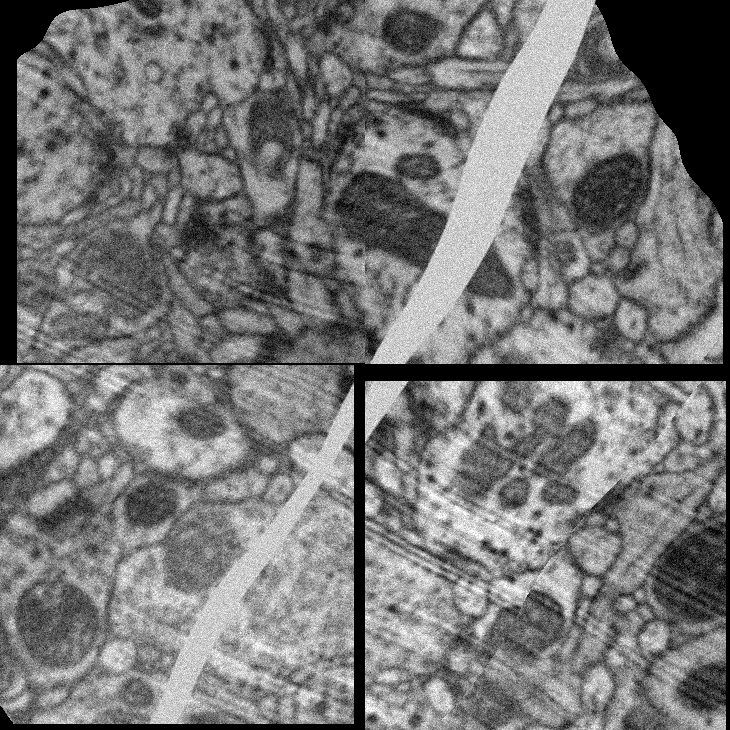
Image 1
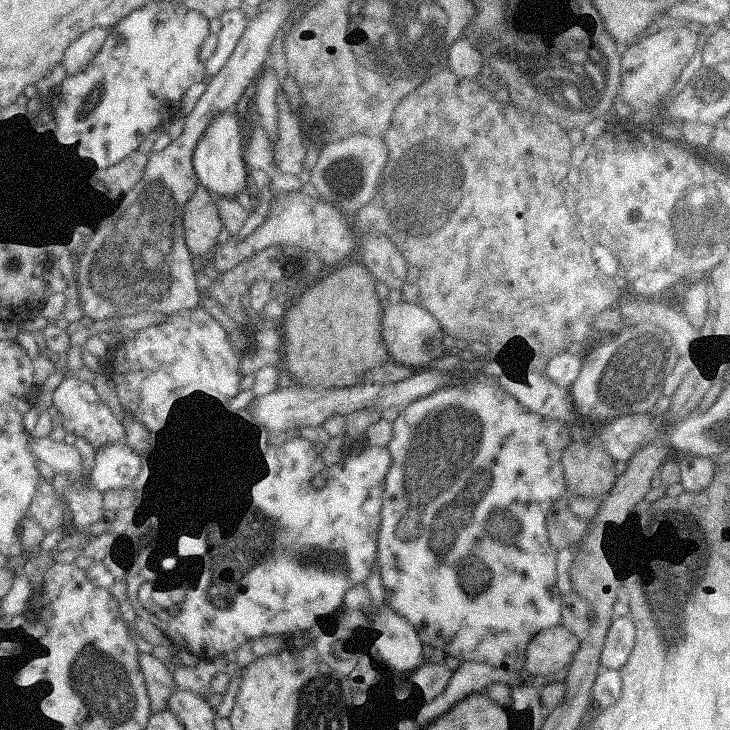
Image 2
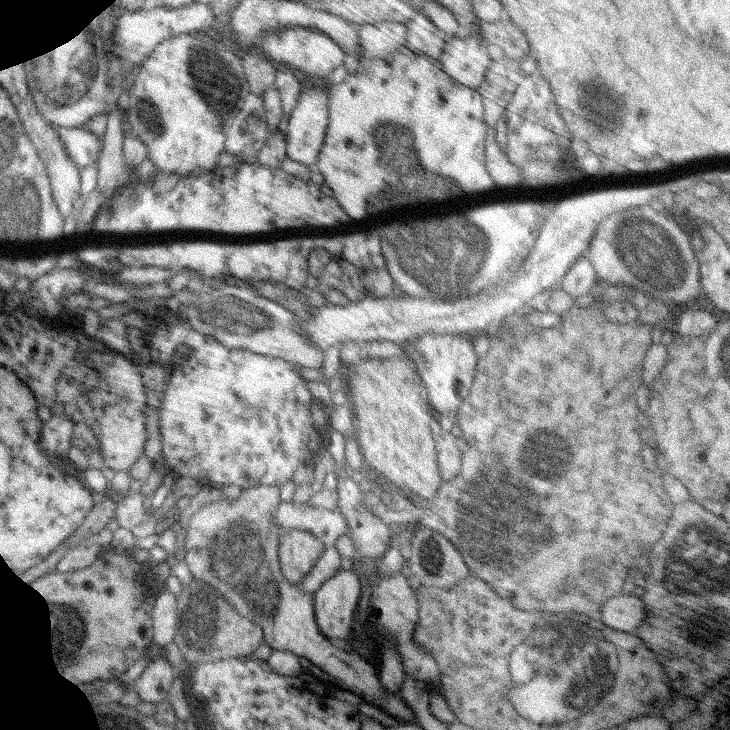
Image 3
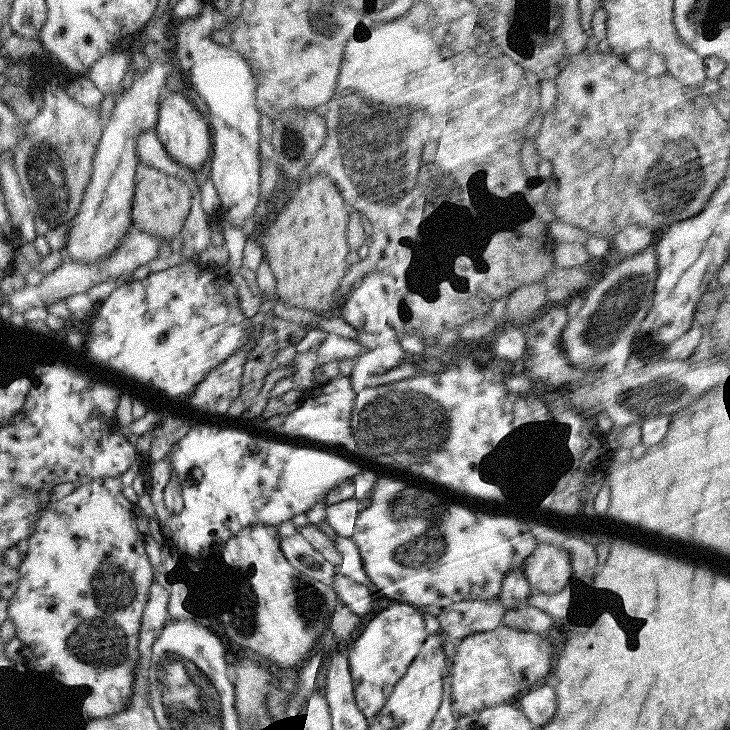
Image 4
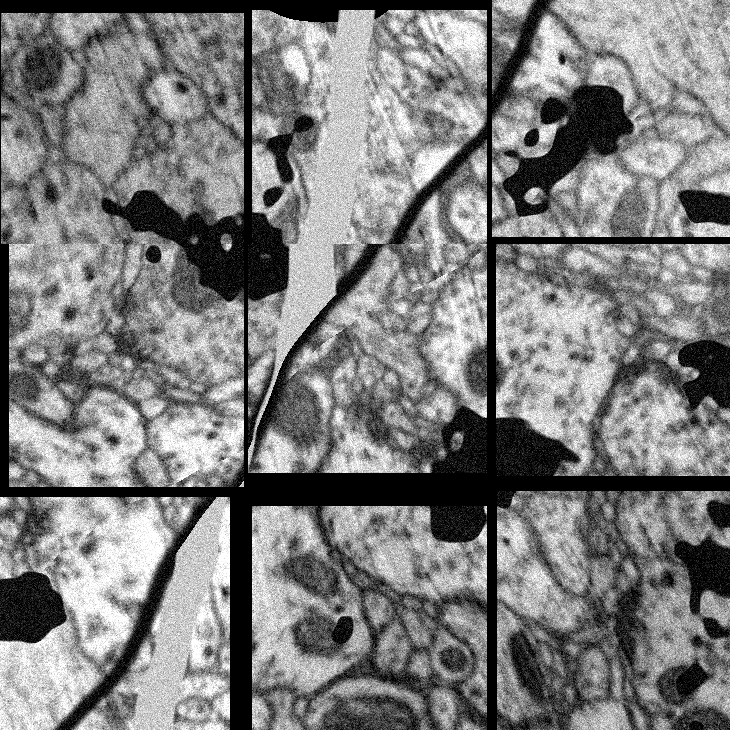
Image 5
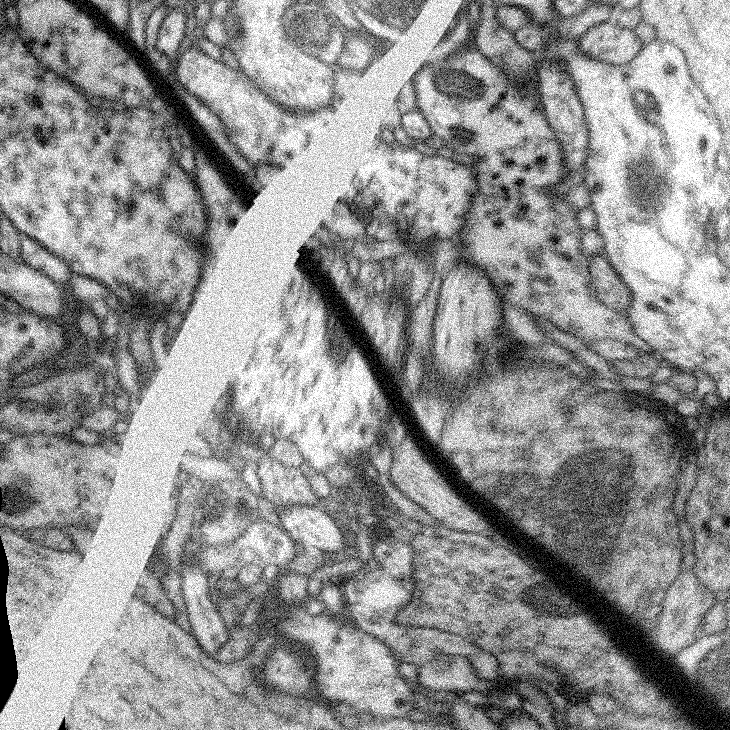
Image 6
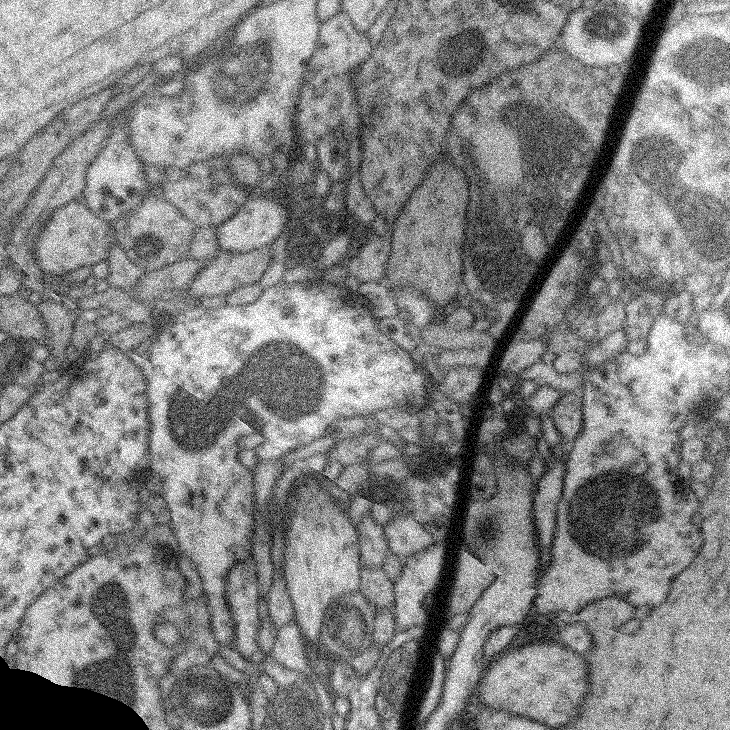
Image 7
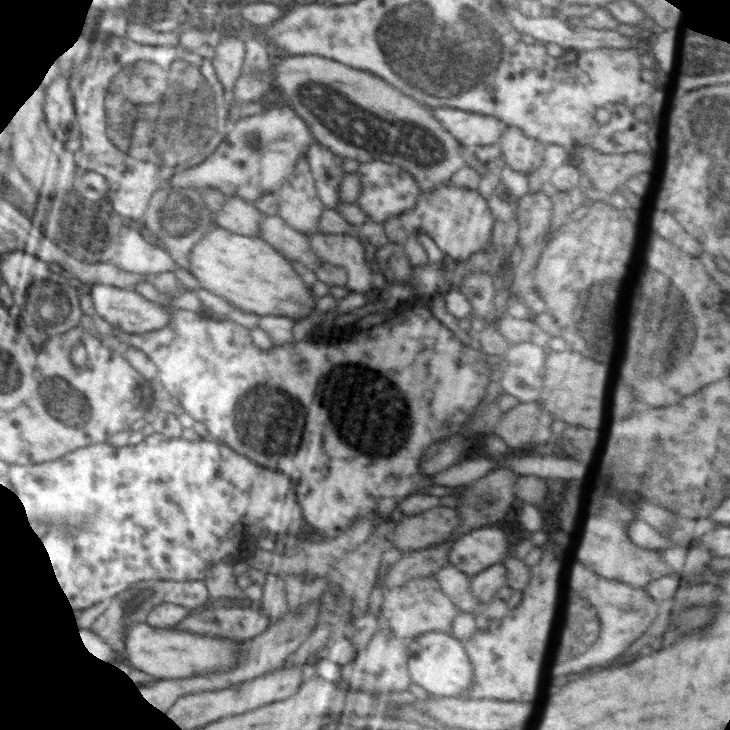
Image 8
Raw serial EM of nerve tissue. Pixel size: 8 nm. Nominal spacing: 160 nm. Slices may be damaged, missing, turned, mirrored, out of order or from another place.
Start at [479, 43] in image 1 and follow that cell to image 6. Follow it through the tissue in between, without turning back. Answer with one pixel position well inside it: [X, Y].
[170, 30]

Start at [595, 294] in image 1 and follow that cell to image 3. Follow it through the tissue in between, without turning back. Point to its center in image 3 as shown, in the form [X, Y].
[304, 125]

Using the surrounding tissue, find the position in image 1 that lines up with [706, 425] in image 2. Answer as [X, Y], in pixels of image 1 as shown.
[614, 678]

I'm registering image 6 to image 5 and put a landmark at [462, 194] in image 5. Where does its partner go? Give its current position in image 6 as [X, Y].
[339, 554]

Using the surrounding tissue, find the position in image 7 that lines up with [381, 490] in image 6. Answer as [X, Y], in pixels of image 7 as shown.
[356, 263]

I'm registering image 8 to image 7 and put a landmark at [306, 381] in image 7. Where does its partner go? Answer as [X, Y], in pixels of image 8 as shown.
[369, 390]

